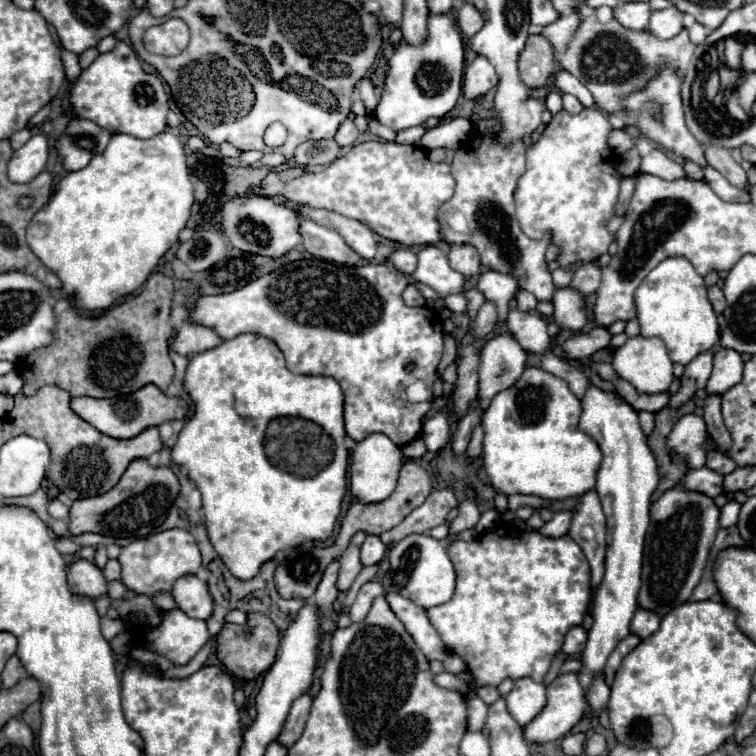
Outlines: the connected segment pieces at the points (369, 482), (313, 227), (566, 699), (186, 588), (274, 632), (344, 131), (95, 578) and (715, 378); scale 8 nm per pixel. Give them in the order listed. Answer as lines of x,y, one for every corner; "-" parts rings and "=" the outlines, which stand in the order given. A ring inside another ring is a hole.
370,434
362,442
356,444
350,464
350,492
362,504
374,504
386,500
396,488
399,472
403,464
402,450
394,444
388,444
388,436
=
300,216
298,232
302,236
304,248
316,258
346,266
354,266
360,260
360,256
342,240
342,236
336,230
324,228
310,218
=
576,674
558,676
548,686
548,702
542,712
524,726
524,738
534,744
554,742
564,738
582,718
588,708
582,686
=
198,576
178,578
172,588
172,596
176,600
176,606
188,616
202,620
208,620
212,616
212,596
206,582
202,582
=
248,614
248,620
244,626
238,626
238,624
222,626
222,630
216,636
216,656
234,676
244,678
244,680
254,680
262,672
266,672
270,668
270,664
274,662
278,642
280,642
278,628
274,628
270,622
252,620
252,614
=
344,120
344,124
340,124
334,140
338,142
338,146
352,146
358,136
360,136
360,132
358,132
358,128
352,124
352,120
=
78,560
68,566
68,586
78,596
88,596
92,600
108,594
108,580
102,570
88,560
=
718,348
714,354
714,370
706,384
706,394
724,394
732,386
736,386
742,380
744,362
738,352
728,348

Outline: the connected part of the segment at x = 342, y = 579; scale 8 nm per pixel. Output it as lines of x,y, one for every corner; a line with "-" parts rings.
364,532
354,534
354,538
350,540
350,546
348,546
348,548
344,550
344,554
340,556
340,574
338,574
336,586
338,586
338,590
342,590
342,592
346,592
346,590
352,586
354,578
356,578
358,572
362,570
360,546
358,546
358,544
362,544
364,538
366,538

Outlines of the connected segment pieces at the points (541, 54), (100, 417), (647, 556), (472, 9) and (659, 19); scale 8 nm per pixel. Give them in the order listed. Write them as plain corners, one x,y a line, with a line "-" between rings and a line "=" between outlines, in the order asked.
528,36
526,48
518,58
520,78
530,88
546,86
554,74
554,50
544,36
=
146,384
144,388
136,390
134,394
128,394
128,396
122,396
122,398
104,398
104,400
96,400
96,398
90,398
90,396
72,398
70,400
70,408
82,420
92,424
96,430
100,430
106,436
112,436
112,438
134,438
142,430
146,430
150,426
160,426
162,422
184,418
186,410
188,410
188,404
182,398
166,396
154,384
=
680,484
664,492
650,506
650,526
644,542
642,586
638,592
638,606
666,616
672,608
688,602
692,590
698,586
704,572
716,530
720,510
712,498
684,490
=
466,2
466,4
458,10
456,20
458,20
460,30
462,30
468,38
472,38
472,36
484,26
484,18
482,18
482,14
476,10
476,6
474,6
472,2
=
674,6
666,10
656,10
650,16
650,26
648,30
658,36
658,38
672,38
682,30
682,12

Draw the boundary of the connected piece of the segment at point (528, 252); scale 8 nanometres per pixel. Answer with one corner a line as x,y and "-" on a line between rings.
474,138
464,144
452,160
452,174
456,178
454,196
442,204
438,218
448,244
474,244
484,266
496,272
516,274
520,288
532,292
536,300
552,300
556,288
544,260
550,236
530,240
520,230
514,214
514,190
518,178
524,174
524,158
526,146
522,140
502,146
494,138

